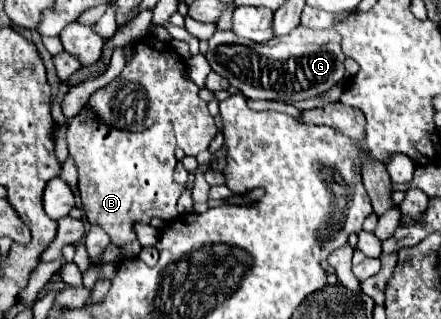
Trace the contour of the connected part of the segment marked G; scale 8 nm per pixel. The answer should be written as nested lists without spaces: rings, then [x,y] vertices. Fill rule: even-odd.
[[[298,26],[290,36],[272,38],[256,44],[236,36],[232,30],[216,30],[208,40],[206,60],[216,74],[226,78],[246,98],[266,98],[280,102],[300,102],[330,90],[344,76],[344,54],[340,50],[340,36],[334,30],[308,30]]]

